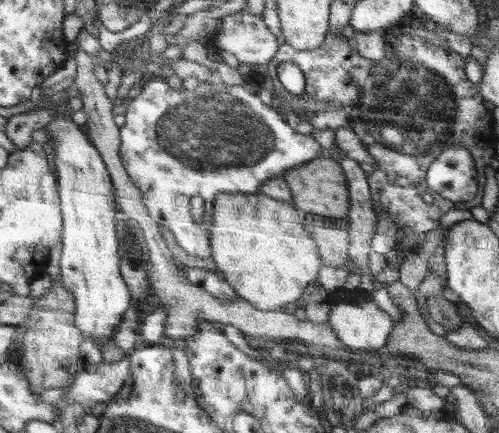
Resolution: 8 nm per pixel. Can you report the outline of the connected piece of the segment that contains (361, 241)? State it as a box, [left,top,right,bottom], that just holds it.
[340,154,377,292]

